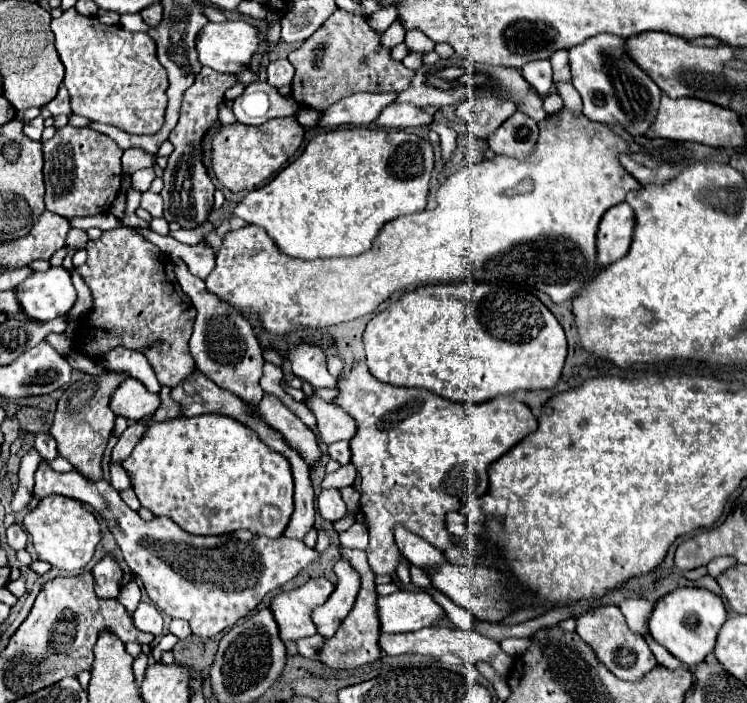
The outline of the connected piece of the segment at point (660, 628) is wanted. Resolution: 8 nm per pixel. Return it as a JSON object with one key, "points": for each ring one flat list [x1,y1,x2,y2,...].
{"points":[[681,587,673,593,659,599,649,617,649,633,657,643,661,643,671,655,675,655,683,665,697,667,705,661,709,653,713,653,717,635,727,619,727,611,723,599,707,589,691,589]]}

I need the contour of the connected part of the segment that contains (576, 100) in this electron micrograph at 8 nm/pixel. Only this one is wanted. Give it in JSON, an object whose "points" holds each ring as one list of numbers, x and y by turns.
{"points":[[558,83,556,88,557,93,561,95,564,107,574,113,581,113,582,100,573,85,571,83]]}

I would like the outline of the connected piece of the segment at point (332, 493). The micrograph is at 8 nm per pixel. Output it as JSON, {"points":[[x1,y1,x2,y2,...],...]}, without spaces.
{"points":[[323,489,316,500,321,517,327,521,337,521,347,513,345,502,337,489]]}

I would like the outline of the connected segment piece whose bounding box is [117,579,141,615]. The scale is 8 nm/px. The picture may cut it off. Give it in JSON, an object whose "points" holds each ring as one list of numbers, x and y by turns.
{"points":[[131,579,129,583,125,583,125,585,121,587,117,599,119,599,119,601,127,607,127,611,131,611,131,615,133,615,133,611,137,609,137,603,139,603,139,599,141,599,141,593,139,593,139,587,137,587,135,579]]}

